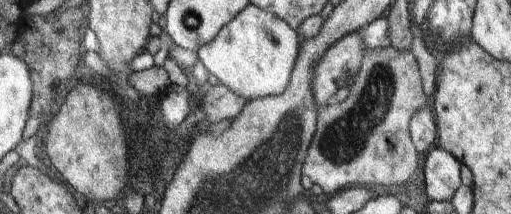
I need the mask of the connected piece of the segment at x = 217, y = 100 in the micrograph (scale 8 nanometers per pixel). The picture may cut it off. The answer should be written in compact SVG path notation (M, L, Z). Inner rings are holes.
M223 83L212 86L203 98L209 122L233 120L245 108L246 100Z

